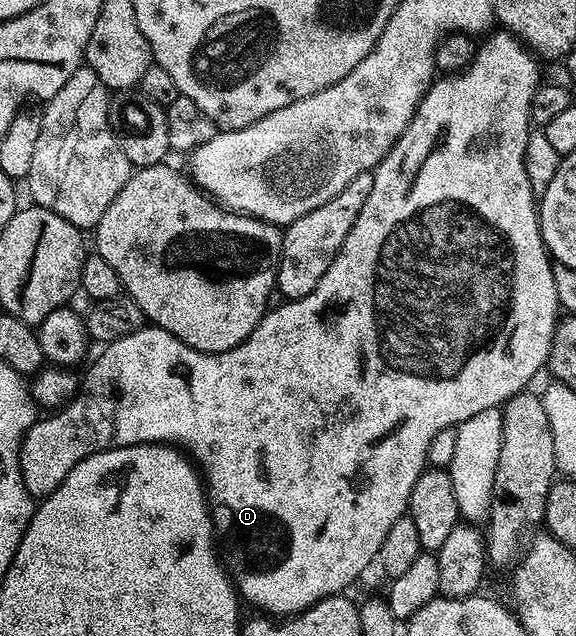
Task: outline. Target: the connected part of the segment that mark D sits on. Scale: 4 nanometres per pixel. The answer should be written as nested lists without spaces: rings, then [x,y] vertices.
[[[505,30],[497,31],[491,31],[485,37],[487,40],[483,44],[479,43],[477,45],[473,60],[465,68],[461,71],[439,75],[431,83],[430,87],[427,88],[426,93],[422,96],[422,100],[418,103],[418,109],[412,118],[412,122],[408,122],[408,126],[404,130],[402,137],[394,143],[393,148],[383,158],[381,164],[373,169],[374,181],[372,182],[372,194],[368,194],[368,202],[364,202],[364,210],[360,210],[356,222],[352,222],[352,230],[348,234],[348,238],[344,238],[344,246],[340,246],[336,258],[332,258],[332,266],[328,266],[327,272],[324,273],[324,278],[320,278],[320,282],[316,282],[316,290],[312,290],[312,294],[304,294],[304,298],[300,298],[299,300],[286,300],[282,302],[279,308],[271,307],[266,315],[262,317],[261,322],[252,330],[252,334],[248,334],[248,338],[244,338],[244,342],[240,342],[236,347],[227,352],[201,352],[200,350],[192,350],[192,346],[180,342],[180,338],[168,334],[168,330],[153,326],[143,326],[136,329],[132,334],[128,334],[124,338],[114,340],[111,344],[105,345],[101,349],[102,353],[95,358],[94,365],[87,370],[86,376],[84,372],[84,375],[81,377],[78,395],[69,404],[57,409],[53,414],[43,415],[46,416],[43,420],[42,417],[35,419],[34,424],[26,431],[26,436],[22,439],[20,454],[18,455],[23,477],[55,476],[55,478],[61,478],[67,476],[84,458],[88,458],[93,452],[104,452],[107,448],[127,448],[133,444],[169,444],[171,446],[181,446],[200,465],[200,472],[204,477],[204,484],[208,489],[209,499],[212,501],[212,519],[217,535],[220,537],[220,548],[224,553],[224,563],[240,593],[241,599],[245,603],[247,600],[248,603],[255,604],[258,610],[261,610],[263,613],[273,614],[278,618],[285,618],[294,615],[296,612],[302,612],[306,608],[311,608],[313,604],[320,602],[324,598],[345,593],[347,591],[346,587],[353,580],[360,579],[362,571],[370,563],[373,565],[377,561],[378,551],[380,550],[380,546],[384,546],[384,538],[387,536],[388,530],[392,530],[392,526],[399,518],[407,515],[412,486],[416,486],[416,478],[420,478],[420,474],[428,464],[426,455],[428,454],[428,446],[432,442],[432,438],[436,434],[440,434],[440,430],[457,428],[465,420],[472,418],[472,414],[480,414],[480,410],[488,410],[489,408],[505,405],[507,400],[513,398],[515,394],[523,391],[529,385],[526,383],[541,368],[543,371],[547,367],[550,359],[550,347],[552,346],[554,329],[558,327],[560,319],[560,305],[556,298],[554,264],[552,263],[550,253],[546,250],[546,243],[542,240],[542,231],[538,225],[536,194],[532,190],[530,179],[528,178],[528,170],[526,169],[526,147],[530,141],[532,131],[530,107],[532,106],[532,98],[536,94],[543,76],[541,70],[538,69],[538,63],[540,63],[539,57],[531,49],[527,48],[517,36]]]

